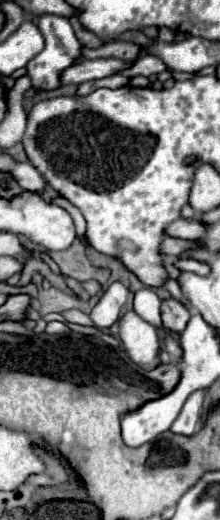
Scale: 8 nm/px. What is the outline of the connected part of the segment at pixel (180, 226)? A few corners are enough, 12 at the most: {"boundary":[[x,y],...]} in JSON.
{"boundary":[[175,220],[165,230],[171,238],[195,240],[203,226],[189,220]]}

